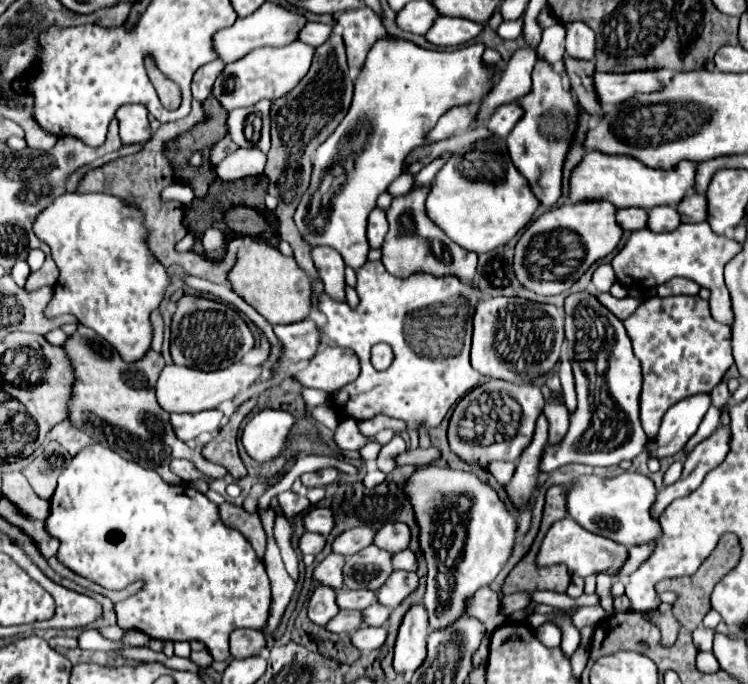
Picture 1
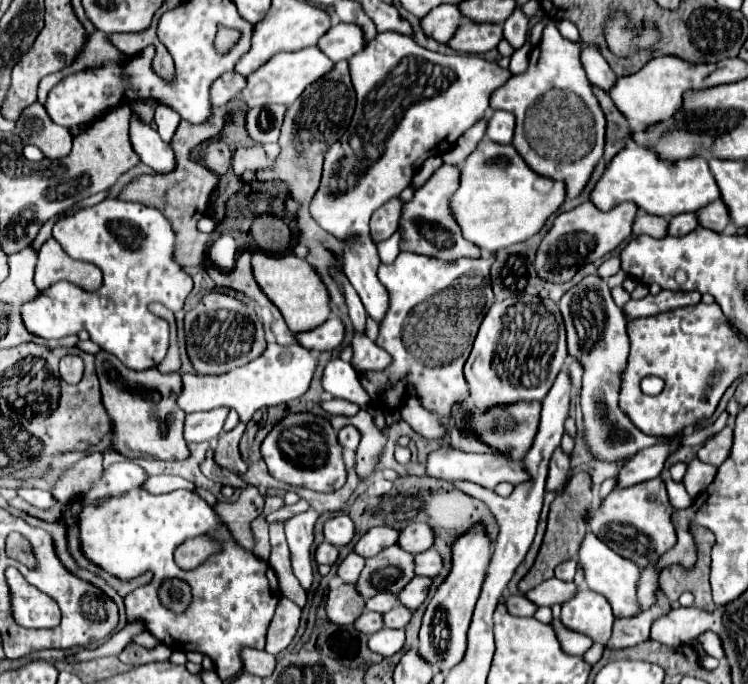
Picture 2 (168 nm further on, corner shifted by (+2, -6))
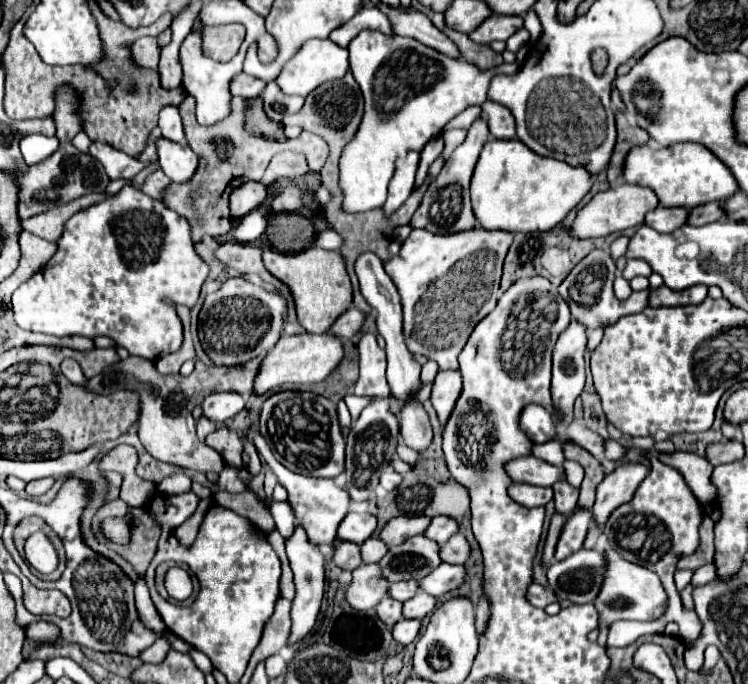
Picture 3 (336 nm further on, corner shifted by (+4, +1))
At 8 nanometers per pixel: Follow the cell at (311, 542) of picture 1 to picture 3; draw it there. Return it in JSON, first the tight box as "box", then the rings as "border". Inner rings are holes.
{"box":[332,542,362,570],"border":[[[338,542],[334,546],[334,556],[332,556],[332,562],[342,568],[342,570],[354,570],[362,564],[360,560],[360,550],[356,544],[350,544],[350,542]]]}

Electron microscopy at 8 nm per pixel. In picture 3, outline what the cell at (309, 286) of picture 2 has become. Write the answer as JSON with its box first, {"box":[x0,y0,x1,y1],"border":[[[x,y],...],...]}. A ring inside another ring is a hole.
{"box":[262,248,352,334],"border":[[[308,248],[300,254],[282,254],[278,250],[264,250],[262,262],[272,276],[284,282],[296,302],[298,322],[310,334],[324,334],[332,322],[348,308],[352,302],[352,284],[346,274],[344,260],[338,252]]]}

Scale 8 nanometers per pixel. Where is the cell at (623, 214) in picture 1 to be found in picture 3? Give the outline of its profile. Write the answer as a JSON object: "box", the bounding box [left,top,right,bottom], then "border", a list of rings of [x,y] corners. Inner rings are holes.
{"box":[644,208,688,232],"border":[[[656,208],[656,210],[650,210],[646,214],[646,220],[644,224],[652,226],[656,232],[674,232],[676,228],[680,228],[684,222],[686,222],[686,216],[688,216],[688,210],[684,208]]]}

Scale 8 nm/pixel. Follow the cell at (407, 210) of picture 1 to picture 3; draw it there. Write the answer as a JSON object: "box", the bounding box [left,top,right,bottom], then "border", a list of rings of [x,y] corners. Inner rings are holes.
{"box":[410,118,488,234],"border":[[[484,118],[476,120],[470,130],[466,140],[452,152],[452,156],[448,158],[448,162],[444,164],[442,172],[430,182],[424,200],[420,202],[418,210],[414,212],[410,226],[412,228],[422,228],[428,232],[436,232],[436,234],[456,234],[458,230],[474,230],[476,226],[476,218],[472,214],[472,206],[470,206],[470,192],[468,192],[468,184],[470,184],[470,176],[474,170],[474,164],[480,156],[480,150],[484,146],[484,142],[488,142],[488,126],[484,122]]]}

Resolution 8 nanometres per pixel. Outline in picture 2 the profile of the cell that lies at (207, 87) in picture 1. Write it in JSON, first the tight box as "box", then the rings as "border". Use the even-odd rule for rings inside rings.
{"box":[210,71,246,105],"border":[[[236,71],[224,73],[210,89],[214,105],[226,105],[230,99],[238,97],[244,87],[246,87],[246,77],[244,75],[236,73]]]}

